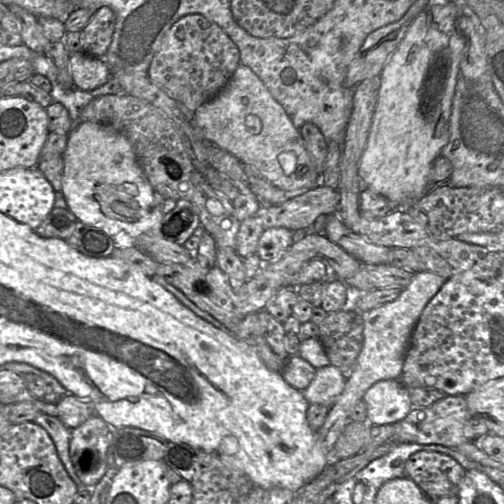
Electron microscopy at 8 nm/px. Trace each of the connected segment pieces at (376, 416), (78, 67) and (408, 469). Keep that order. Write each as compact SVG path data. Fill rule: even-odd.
M381 380L363 395L367 422L375 426L395 424L403 420L412 405L407 388L400 380Z
M84 52L70 55L70 71L76 88L92 91L111 77L111 66L105 58L92 57Z
M429 451L412 454L404 464L404 475L430 499L457 496L466 470L451 457Z

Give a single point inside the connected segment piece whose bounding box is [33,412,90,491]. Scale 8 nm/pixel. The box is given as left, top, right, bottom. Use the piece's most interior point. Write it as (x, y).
(61, 435)

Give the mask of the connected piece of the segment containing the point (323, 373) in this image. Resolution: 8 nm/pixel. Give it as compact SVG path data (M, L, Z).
M330 364L316 369L314 378L302 393L309 404L330 408L342 393L345 380L341 372Z

